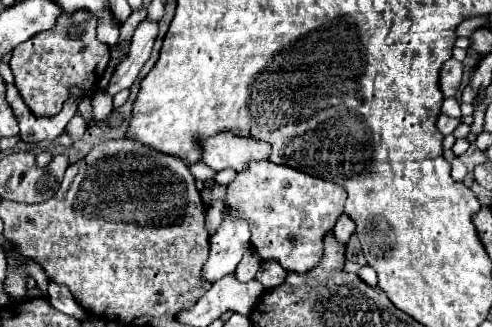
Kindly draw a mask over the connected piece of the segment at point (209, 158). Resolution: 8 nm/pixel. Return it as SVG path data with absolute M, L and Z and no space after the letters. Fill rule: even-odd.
M220 132L210 138L198 138L196 144L202 148L200 162L204 162L212 170L244 170L246 162L266 160L266 156L270 154L270 146L266 142L242 138L232 132Z

